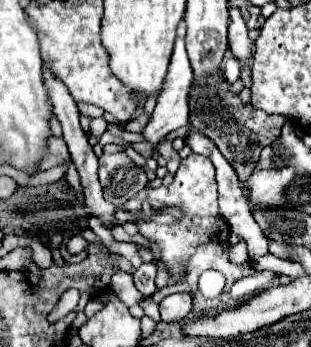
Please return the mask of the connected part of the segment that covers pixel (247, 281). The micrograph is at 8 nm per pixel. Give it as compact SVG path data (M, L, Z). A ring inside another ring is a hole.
M262 271L243 277L232 285L229 292L231 298L241 300L249 294L265 290L273 284L275 277L276 274L272 271Z

